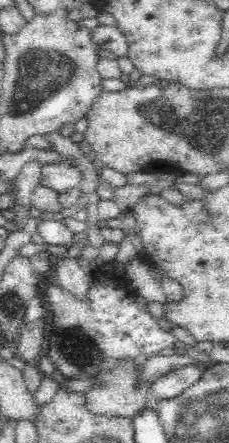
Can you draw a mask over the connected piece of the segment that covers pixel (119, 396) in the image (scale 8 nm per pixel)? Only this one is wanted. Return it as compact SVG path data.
M129 359L119 363L112 371L91 378L101 388L87 392L87 411L97 415L119 415L133 419L149 401L154 401L150 388L136 388L139 372L133 366L133 360Z

